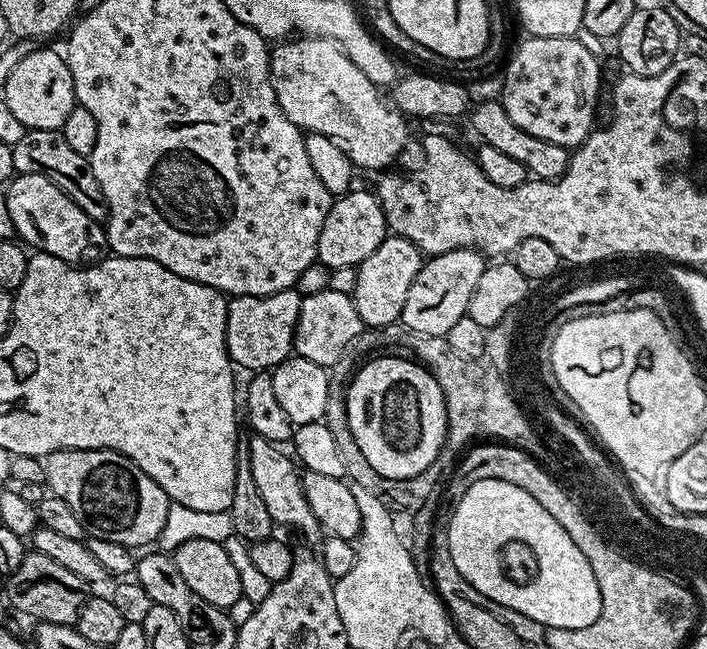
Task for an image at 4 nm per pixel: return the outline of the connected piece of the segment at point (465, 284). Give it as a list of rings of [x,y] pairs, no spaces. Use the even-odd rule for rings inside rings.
[[[459,248],[429,257],[406,294],[405,305],[400,315],[401,325],[417,335],[447,337],[450,327],[454,326],[460,317],[467,315],[470,298],[485,267],[485,257],[476,249]]]

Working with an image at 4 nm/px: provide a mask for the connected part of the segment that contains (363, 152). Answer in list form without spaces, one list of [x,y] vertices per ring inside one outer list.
[[[288,38],[277,43],[270,52],[272,58],[272,85],[278,98],[278,106],[305,133],[326,134],[346,145],[347,151],[364,168],[384,168],[400,156],[408,144],[409,117],[399,112],[384,96],[381,89],[344,53],[335,40],[323,38]]]

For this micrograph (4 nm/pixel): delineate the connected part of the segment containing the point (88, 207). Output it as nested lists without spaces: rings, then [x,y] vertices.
[[[29,128],[24,136],[18,138],[18,142],[12,145],[12,153],[17,173],[43,174],[46,178],[50,178],[50,182],[54,182],[54,186],[58,186],[66,195],[74,198],[74,202],[78,202],[78,206],[82,206],[82,210],[86,210],[90,218],[101,222],[107,221],[106,194],[102,194],[102,186],[98,186],[98,178],[94,178],[91,159],[77,154],[67,144],[66,138],[59,130]]]

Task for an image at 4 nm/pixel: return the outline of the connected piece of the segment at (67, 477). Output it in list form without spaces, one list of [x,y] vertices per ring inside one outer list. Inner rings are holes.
[[[63,448],[43,457],[42,463],[47,491],[78,506],[80,519],[92,536],[106,538],[106,542],[118,542],[133,550],[159,541],[162,526],[166,526],[170,501],[166,490],[162,490],[162,486],[133,460],[109,448]]]

